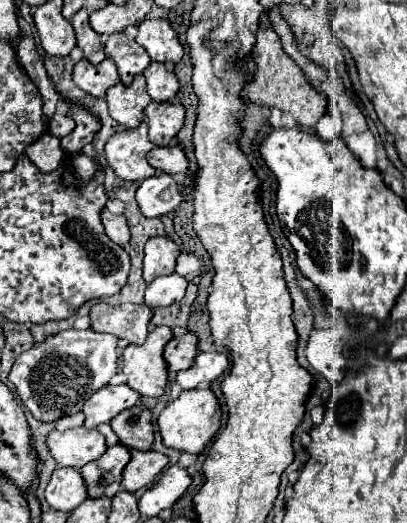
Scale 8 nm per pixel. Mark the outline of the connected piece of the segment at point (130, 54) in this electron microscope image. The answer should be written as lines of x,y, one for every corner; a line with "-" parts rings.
125,32
111,34
105,42
105,52
115,60
123,84
131,84
133,76
141,74
149,66
147,50
139,46
135,40
127,38

